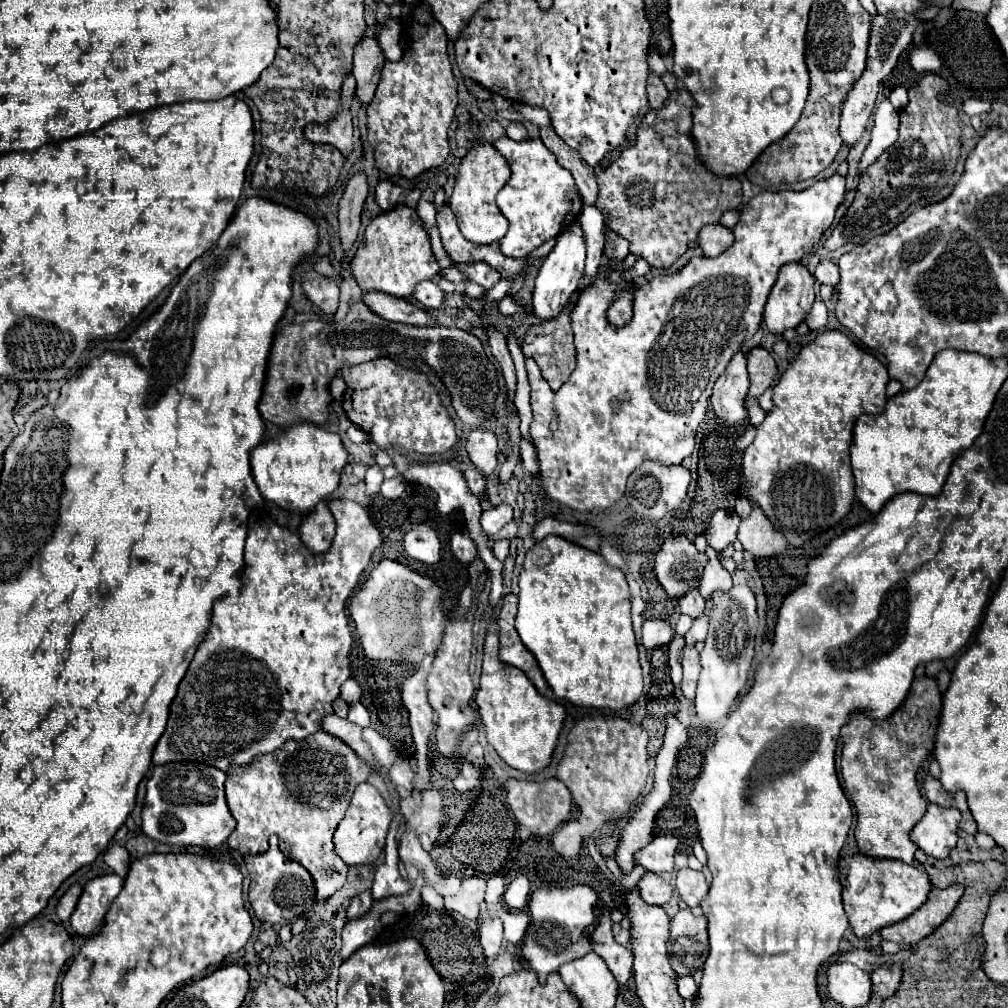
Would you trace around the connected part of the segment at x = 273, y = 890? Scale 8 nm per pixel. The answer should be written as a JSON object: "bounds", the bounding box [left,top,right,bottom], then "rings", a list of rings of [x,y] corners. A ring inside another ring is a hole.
{"bounds":[244,837,316,925],"rings":[[[270,837],[270,847],[266,853],[260,855],[248,855],[244,857],[248,873],[250,873],[250,903],[254,909],[254,915],[260,921],[268,923],[280,923],[288,925],[296,921],[302,913],[314,909],[316,905],[316,887],[312,875],[300,867],[296,861],[286,859],[278,849],[278,837]]]}

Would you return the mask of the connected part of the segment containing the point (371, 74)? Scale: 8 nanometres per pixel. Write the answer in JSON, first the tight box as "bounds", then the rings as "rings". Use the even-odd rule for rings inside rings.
{"bounds":[352,37,386,105],"rings":[[[364,37],[356,45],[352,75],[356,77],[356,95],[366,105],[374,97],[384,63],[386,63],[386,57],[384,57],[384,51],[380,49],[380,43],[376,39]]]}

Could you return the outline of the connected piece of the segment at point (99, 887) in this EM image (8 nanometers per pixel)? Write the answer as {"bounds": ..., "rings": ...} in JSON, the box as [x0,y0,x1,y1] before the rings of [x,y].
{"bounds":[70,873,124,935],"rings":[[[114,873],[92,879],[78,899],[76,911],[70,917],[70,927],[78,935],[90,935],[104,921],[104,915],[114,897],[120,893],[122,883],[124,879]]]}

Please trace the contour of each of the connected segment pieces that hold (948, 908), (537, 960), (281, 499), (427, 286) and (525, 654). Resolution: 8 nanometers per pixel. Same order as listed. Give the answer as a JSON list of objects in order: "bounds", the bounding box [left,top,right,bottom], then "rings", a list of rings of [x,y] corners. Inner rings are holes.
[{"bounds":[880,885,964,945],"rings":[[[952,885],[946,889],[934,887],[930,891],[928,901],[922,905],[920,911],[912,913],[910,917],[906,917],[900,923],[880,929],[882,939],[894,941],[894,943],[908,943],[908,945],[920,943],[924,937],[928,937],[932,931],[936,931],[948,919],[948,915],[958,905],[962,893],[964,893],[964,889],[960,885]]]},{"bounds":[522,885,596,983],"rings":[[[576,885],[568,889],[538,889],[530,895],[528,911],[530,925],[522,941],[522,959],[538,975],[538,981],[544,983],[548,973],[558,971],[560,965],[582,957],[590,951],[590,941],[584,937],[584,929],[594,921],[594,903],[596,893],[588,885]]]},{"bounds":[250,423,348,511],"rings":[[[312,423],[290,427],[250,453],[252,475],[262,497],[286,511],[312,511],[320,501],[330,499],[340,485],[340,475],[346,463],[348,453],[342,447],[340,435]]]},{"bounds":[412,281,444,309],"rings":[[[422,281],[416,285],[412,297],[416,297],[416,301],[420,301],[426,309],[438,309],[444,303],[444,291],[434,281]]]},{"bounds":[498,593,548,695],"rings":[[[514,593],[504,595],[502,607],[498,613],[498,627],[500,627],[500,659],[508,665],[514,665],[526,673],[526,677],[534,683],[534,687],[544,695],[548,689],[548,683],[542,675],[542,669],[536,663],[536,657],[526,649],[526,645],[520,641],[516,629],[514,629],[514,617],[516,617],[516,605],[518,597]]]}]

